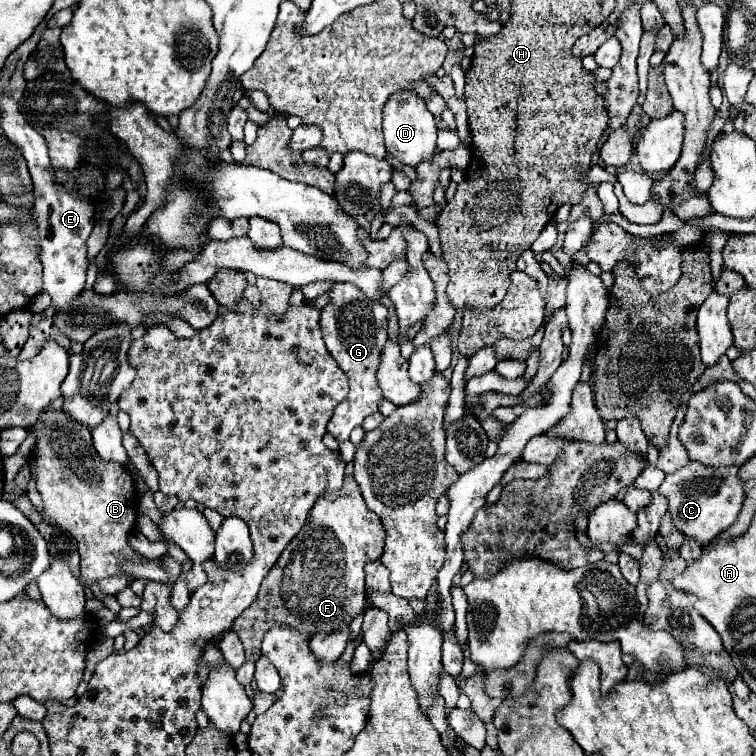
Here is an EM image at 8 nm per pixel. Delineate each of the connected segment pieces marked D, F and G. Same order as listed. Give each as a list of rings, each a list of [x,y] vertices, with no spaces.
[[[397,92],[389,100],[383,112],[383,132],[387,154],[395,156],[401,164],[417,166],[425,160],[431,160],[437,152],[437,126],[433,114],[427,110],[423,100],[417,100],[415,92]]]
[[[349,464],[345,470],[345,482],[341,492],[329,492],[321,496],[321,500],[317,500],[317,504],[311,508],[311,518],[305,522],[301,532],[291,540],[291,544],[281,554],[279,562],[263,580],[255,602],[234,620],[233,630],[245,648],[247,660],[255,662],[261,656],[263,634],[273,626],[289,626],[309,638],[315,634],[331,634],[349,626],[351,620],[367,608],[363,568],[365,564],[381,558],[383,544],[385,528],[379,516],[367,510],[365,500],[353,478],[353,466]]]
[[[337,282],[329,290],[329,304],[321,310],[321,332],[329,354],[337,360],[339,368],[349,378],[349,396],[335,408],[333,418],[327,424],[327,432],[337,440],[349,440],[355,426],[361,426],[365,416],[379,412],[379,402],[383,400],[381,388],[377,384],[377,368],[381,362],[381,352],[387,342],[387,308],[375,300],[369,300],[355,284]]]

